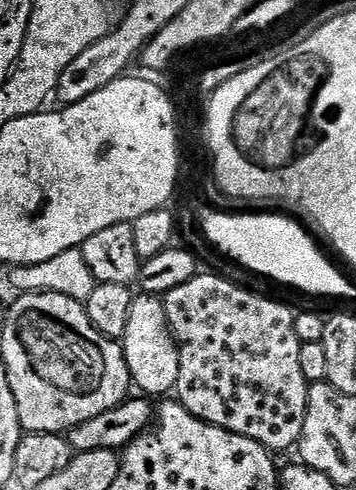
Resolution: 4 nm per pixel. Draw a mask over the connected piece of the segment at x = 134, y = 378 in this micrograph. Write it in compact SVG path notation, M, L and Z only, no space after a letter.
M135 293L132 309L128 312L128 328L120 345L130 373L130 381L143 395L166 394L175 389L180 376L178 342L170 330L165 301L156 294Z

